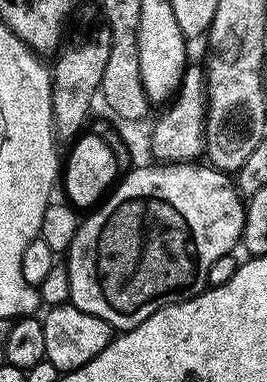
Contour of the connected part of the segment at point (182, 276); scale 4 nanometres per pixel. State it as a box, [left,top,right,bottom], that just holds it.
[66,162,245,330]

